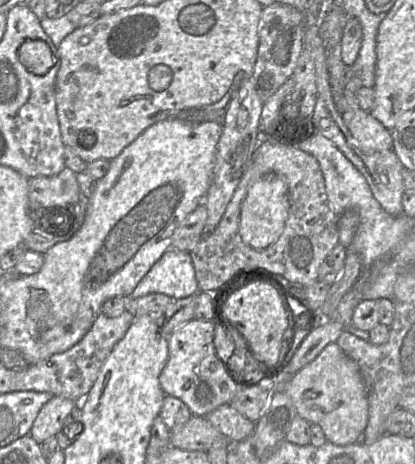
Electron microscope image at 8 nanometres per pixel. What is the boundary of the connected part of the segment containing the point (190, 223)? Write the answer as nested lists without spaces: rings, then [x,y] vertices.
[[[199,205],[174,232],[170,249],[190,252],[203,236],[207,218],[207,209]]]

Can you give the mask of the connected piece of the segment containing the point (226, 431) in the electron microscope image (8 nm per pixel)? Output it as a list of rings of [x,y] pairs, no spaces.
[[[224,404],[205,416],[230,443],[241,442],[255,431],[256,423],[244,417],[230,404]]]

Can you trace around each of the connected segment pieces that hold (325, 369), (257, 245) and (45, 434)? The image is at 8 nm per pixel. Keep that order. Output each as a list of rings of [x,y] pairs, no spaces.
[[[336,342],[329,343],[322,352],[285,384],[283,391],[289,396],[299,416],[310,424],[318,424],[327,441],[346,446],[361,440],[368,422],[367,390],[358,365],[349,358]]]
[[[275,174],[257,180],[248,190],[240,211],[239,232],[243,242],[253,249],[263,250],[275,243],[283,233],[290,203],[288,186]]]
[[[54,395],[41,407],[29,435],[39,444],[56,437],[74,406],[72,399]]]

